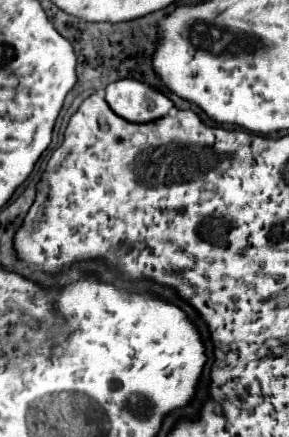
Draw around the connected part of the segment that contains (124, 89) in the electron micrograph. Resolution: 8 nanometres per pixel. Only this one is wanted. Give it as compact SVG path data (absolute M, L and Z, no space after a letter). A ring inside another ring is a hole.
M120 79L106 87L110 109L130 123L150 123L170 113L174 103L158 89L134 79Z

